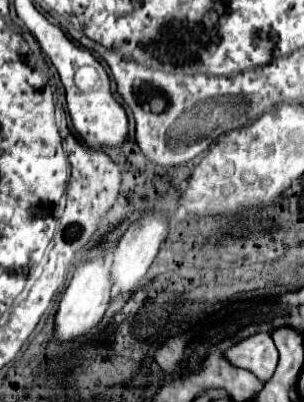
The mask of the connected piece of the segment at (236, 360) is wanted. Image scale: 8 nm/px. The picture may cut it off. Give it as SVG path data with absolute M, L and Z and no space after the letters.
M254 334L254 336L242 340L240 344L232 346L226 352L226 358L234 366L246 366L260 380L270 380L270 376L274 374L276 364L278 364L278 350L270 336Z

